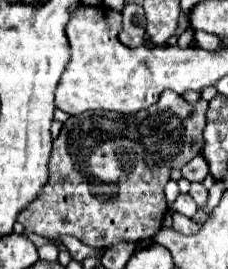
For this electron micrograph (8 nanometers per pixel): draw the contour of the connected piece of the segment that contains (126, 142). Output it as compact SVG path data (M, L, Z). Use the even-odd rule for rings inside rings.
M166 91L150 109L136 115L120 115L114 111L94 111L70 117L52 143L50 177L38 199L34 199L18 221L26 231L42 235L46 239L72 235L84 245L106 249L120 241L144 241L152 239L162 229L162 217L168 211L164 199L164 187L170 181L170 171L182 169L204 147L202 131L206 125L206 101L194 105L186 103L178 93Z

